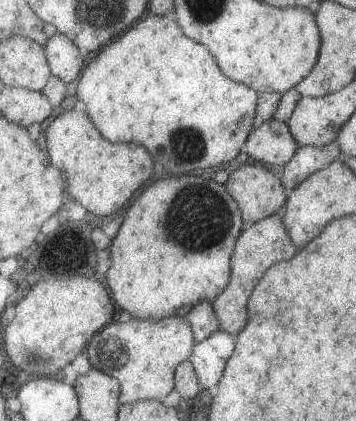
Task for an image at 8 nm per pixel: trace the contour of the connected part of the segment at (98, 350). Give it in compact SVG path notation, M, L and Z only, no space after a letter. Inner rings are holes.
M171 316L164 320L142 320L132 318L128 322L115 322L96 333L87 347L92 366L117 378L122 385L120 402L132 404L141 400L165 401L167 395L176 389L176 371L192 356L196 344L196 333L183 316Z

